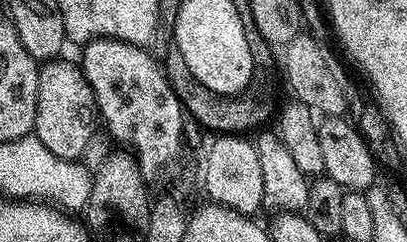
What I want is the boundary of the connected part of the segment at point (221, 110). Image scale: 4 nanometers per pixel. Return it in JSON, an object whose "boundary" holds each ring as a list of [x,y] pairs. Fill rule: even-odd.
{"boundary":[[[252,22],[246,23],[246,36],[254,54],[254,77],[245,91],[241,91],[238,95],[217,95],[215,91],[198,91],[198,103],[202,103],[202,107],[184,107],[185,114],[190,119],[195,119],[200,126],[207,127],[210,133],[246,135],[269,124],[266,122],[269,119],[271,122],[275,114],[274,94],[278,91],[277,85],[274,84],[275,48],[268,41],[264,41],[264,37],[260,37],[260,29],[256,29],[256,25]]]}

